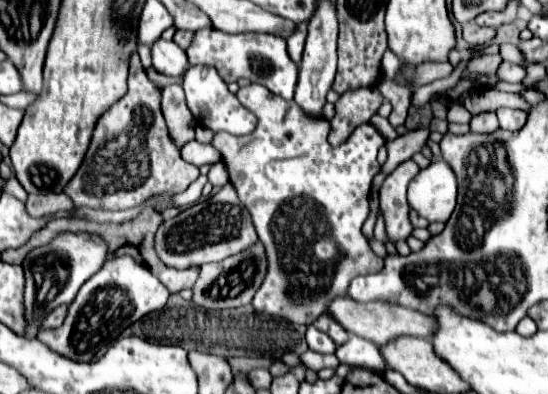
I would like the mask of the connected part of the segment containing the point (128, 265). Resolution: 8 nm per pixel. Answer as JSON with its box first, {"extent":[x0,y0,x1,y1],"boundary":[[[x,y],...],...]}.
{"extent":[39,257,169,363],"boundary":[[[117,257],[107,261],[77,293],[75,301],[69,305],[65,323],[59,329],[43,329],[39,341],[45,343],[51,351],[71,361],[89,363],[101,347],[113,343],[123,329],[139,321],[143,315],[163,309],[167,303],[169,291],[151,275],[143,265],[135,265],[131,257]]]}

